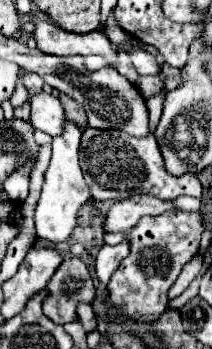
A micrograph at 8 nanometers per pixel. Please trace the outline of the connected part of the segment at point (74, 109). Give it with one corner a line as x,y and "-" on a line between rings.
59,94
59,100
61,100
63,108
65,108
67,120
73,120
73,122
77,122
81,128
85,128
85,126
87,126
87,116
85,116
85,110
81,108
81,104
77,104
73,98
69,98
69,96
65,96
65,94

